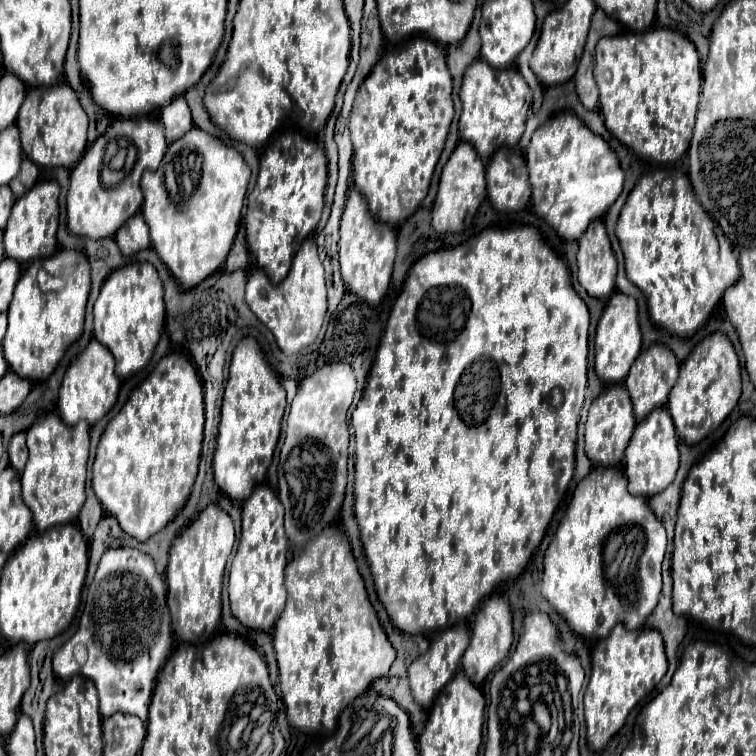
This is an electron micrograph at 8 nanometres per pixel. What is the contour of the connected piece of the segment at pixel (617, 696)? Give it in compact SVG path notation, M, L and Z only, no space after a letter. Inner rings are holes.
M617 624L605 640L599 640L595 644L593 654L591 654L591 662L593 662L593 674L591 674L589 686L585 690L587 744L589 744L591 750L601 752L609 744L609 740L621 730L621 726L625 724L627 714L635 708L635 704L639 700L643 700L647 694L651 694L653 688L661 682L661 678L667 672L667 658L665 658L665 648L663 648L661 634L657 630L639 628L637 632L631 632L631 630L625 628L625 624Z

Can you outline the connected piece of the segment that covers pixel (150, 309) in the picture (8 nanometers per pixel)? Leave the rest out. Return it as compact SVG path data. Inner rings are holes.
M133 262L115 270L103 284L93 308L95 338L105 344L115 356L115 372L119 378L131 376L141 370L153 356L165 326L163 282L157 268L149 262Z

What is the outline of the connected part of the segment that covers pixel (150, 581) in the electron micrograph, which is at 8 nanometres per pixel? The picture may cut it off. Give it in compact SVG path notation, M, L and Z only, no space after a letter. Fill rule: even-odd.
M111 548L103 554L95 578L89 586L85 608L79 620L79 630L67 644L63 644L53 654L53 672L61 680L69 680L75 674L93 680L99 692L101 700L99 712L103 718L111 716L113 712L129 712L139 716L141 720L147 720L147 708L153 696L155 678L161 666L165 664L169 650L171 650L171 616L167 608L167 586L163 578L157 574L153 560L149 560L149 556L137 552L135 548L117 548L117 550ZM77 644L85 644L87 648L87 660L83 664L77 664L73 658L73 648Z

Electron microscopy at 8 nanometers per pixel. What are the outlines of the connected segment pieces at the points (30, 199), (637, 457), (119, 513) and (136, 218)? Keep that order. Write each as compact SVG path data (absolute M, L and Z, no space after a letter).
M41 180L37 182L27 194L17 198L13 204L3 244L5 244L5 254L13 260L19 262L29 262L29 260L45 260L57 250L57 220L59 220L59 206L57 206L57 196L59 196L59 184L57 180Z
M665 406L655 408L645 420L637 422L629 448L625 450L625 476L629 478L629 492L637 496L653 496L665 490L679 468L679 438L673 426L673 418Z
M169 352L159 360L153 372L129 396L119 414L107 424L97 444L93 462L93 490L105 512L117 518L123 532L145 542L155 536L185 504L197 476L197 464L203 442L203 386L191 360L181 352Z
M141 212L133 214L133 216L117 230L115 242L119 244L119 248L121 248L121 252L123 252L125 256L135 254L135 252L139 252L139 250L143 250L143 248L149 248L149 244L151 244L151 242L149 242L149 228L147 228Z

